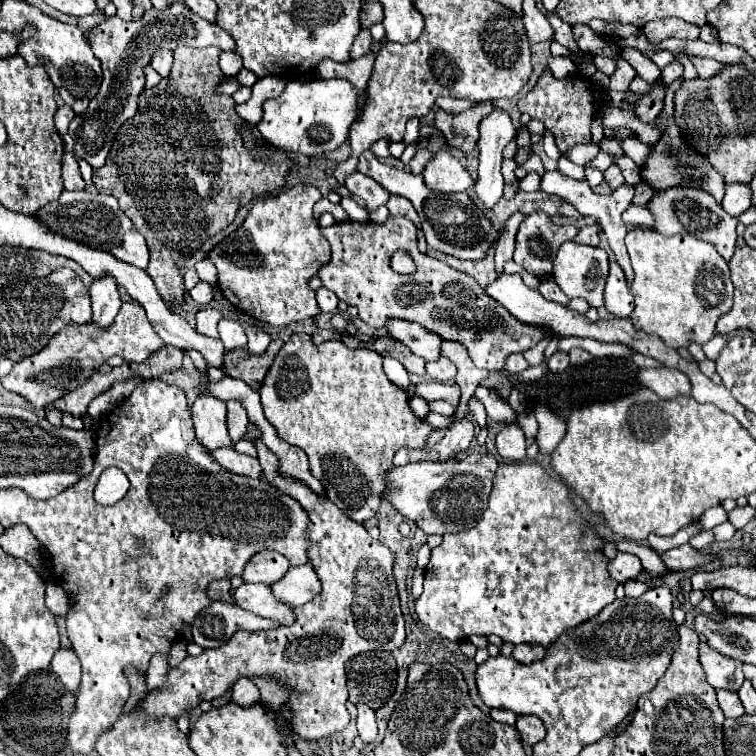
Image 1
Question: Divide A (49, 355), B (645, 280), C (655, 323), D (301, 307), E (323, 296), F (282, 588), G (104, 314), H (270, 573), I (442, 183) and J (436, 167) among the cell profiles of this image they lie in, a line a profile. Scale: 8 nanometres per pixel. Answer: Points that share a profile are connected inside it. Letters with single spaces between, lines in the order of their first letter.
A
B C
D
E
F
G
H
I J

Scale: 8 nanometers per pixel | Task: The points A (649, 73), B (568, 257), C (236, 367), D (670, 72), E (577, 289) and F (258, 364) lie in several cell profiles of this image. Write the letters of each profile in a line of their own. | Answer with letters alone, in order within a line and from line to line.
A
B E
C F
D

